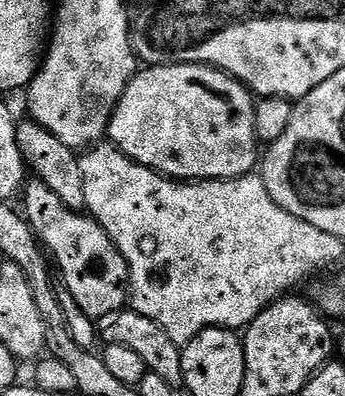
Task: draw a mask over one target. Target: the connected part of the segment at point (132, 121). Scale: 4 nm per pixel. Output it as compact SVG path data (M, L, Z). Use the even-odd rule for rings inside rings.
M202 62L152 64L144 69L132 77L112 114L107 133L111 145L139 166L148 166L173 180L242 178L257 169L256 102L248 87L226 71Z

